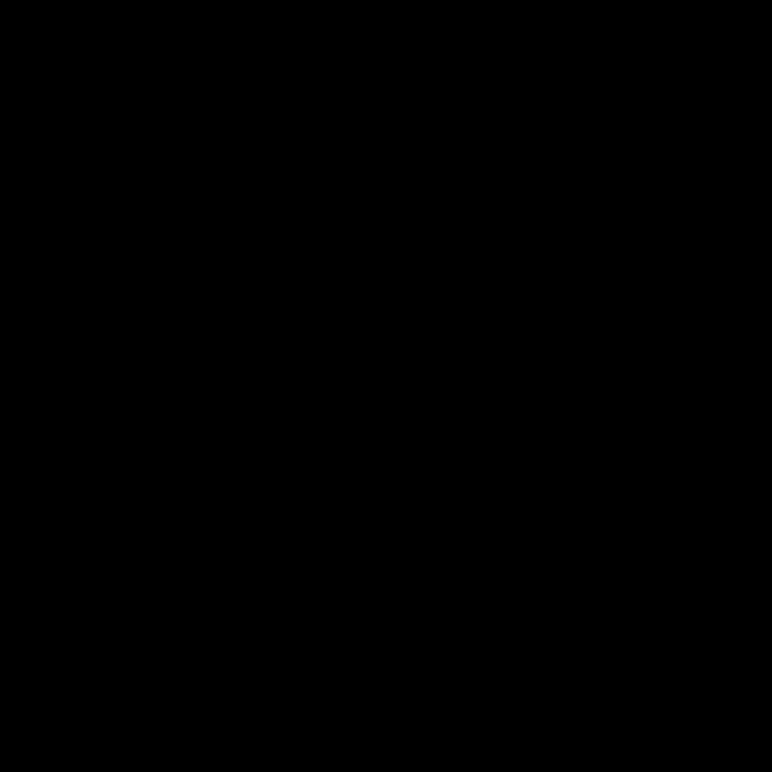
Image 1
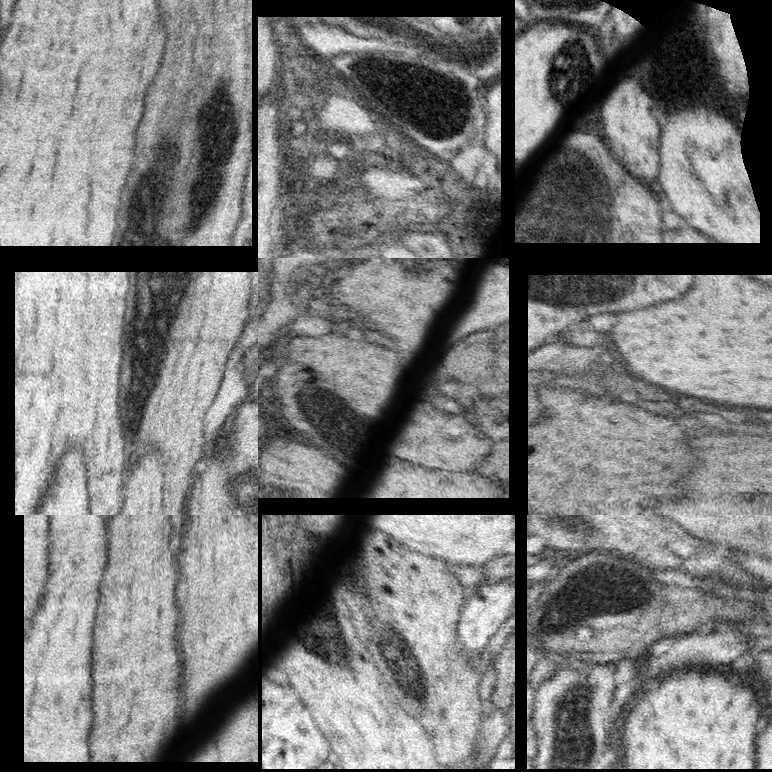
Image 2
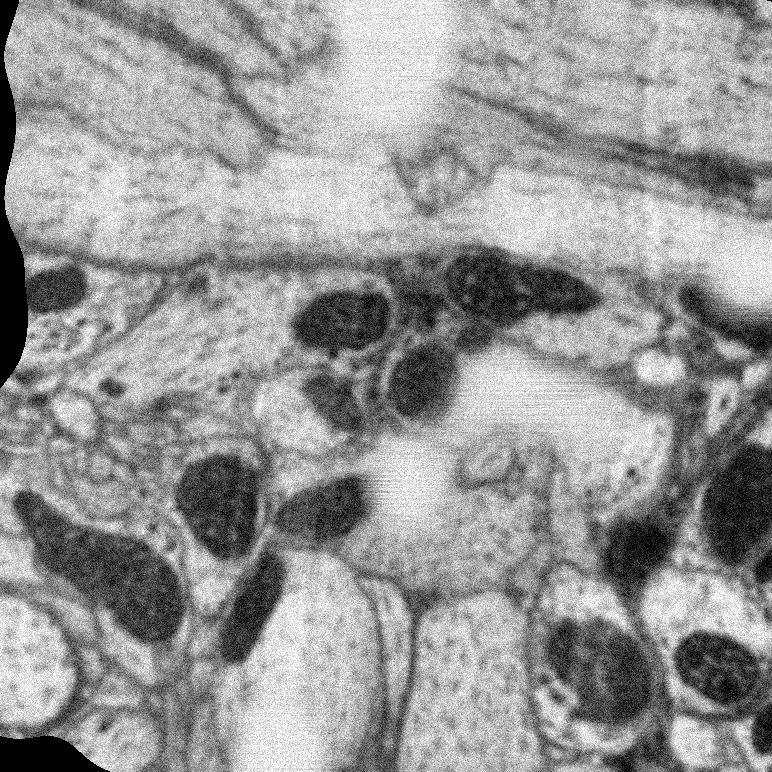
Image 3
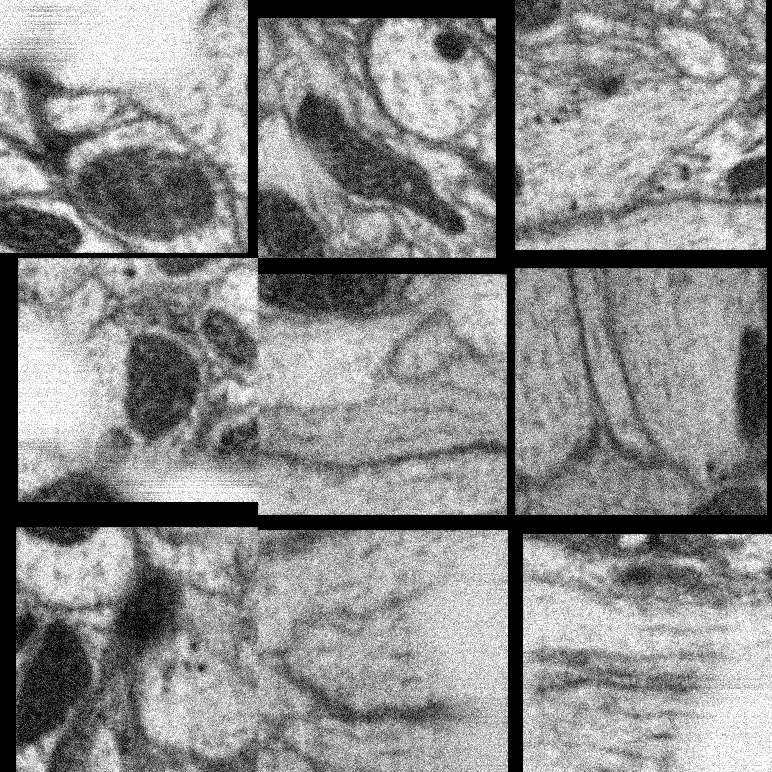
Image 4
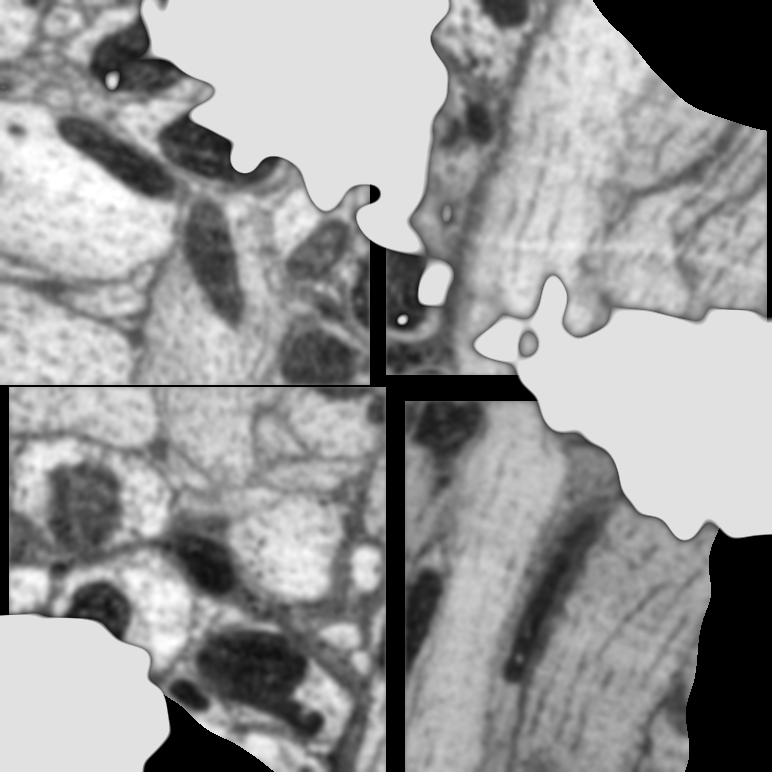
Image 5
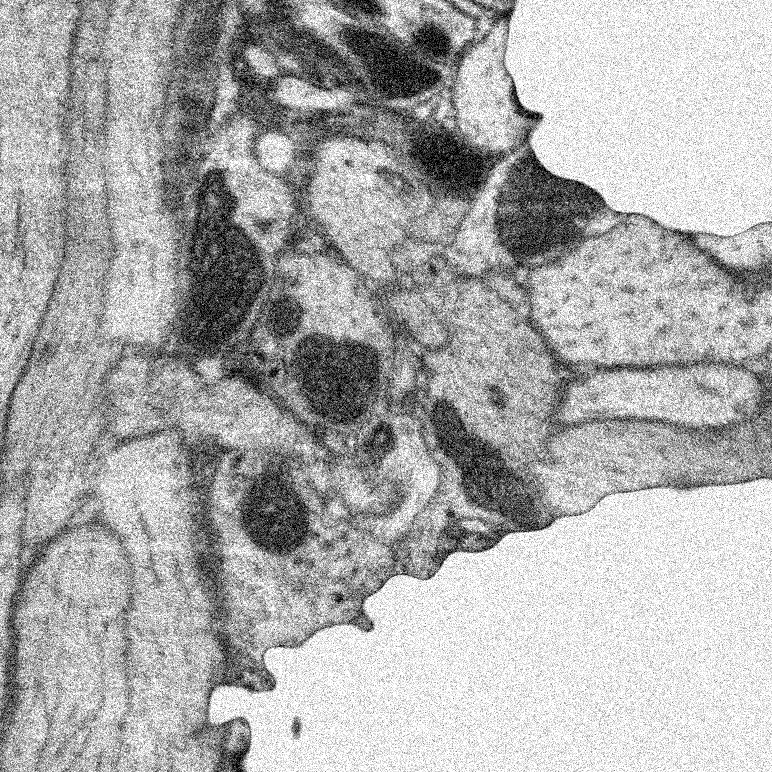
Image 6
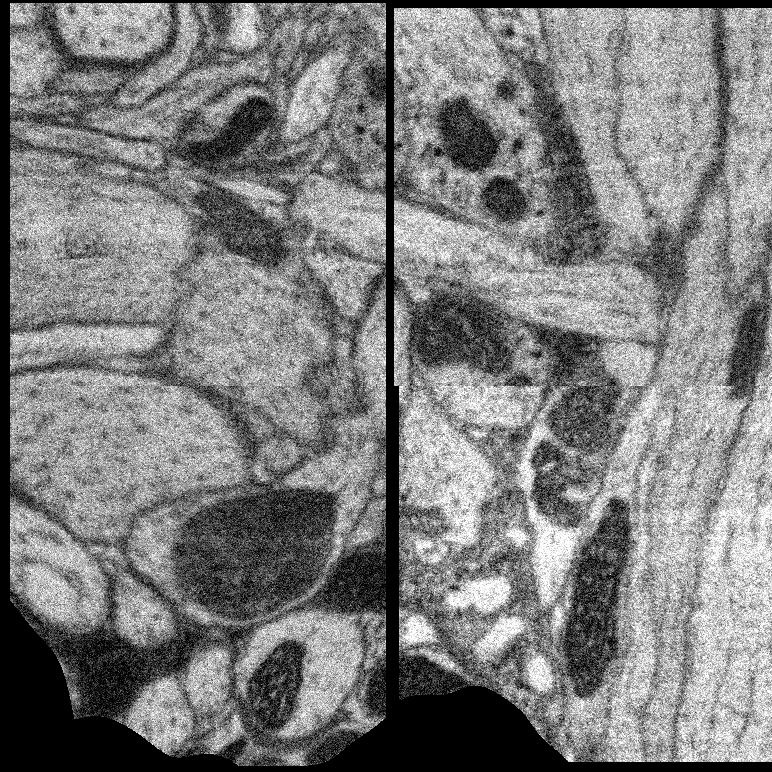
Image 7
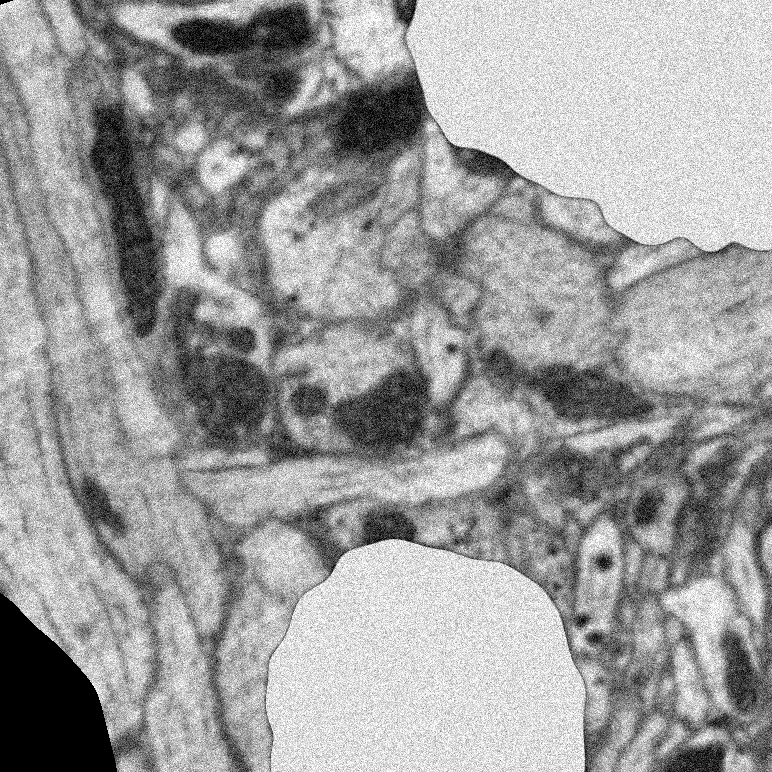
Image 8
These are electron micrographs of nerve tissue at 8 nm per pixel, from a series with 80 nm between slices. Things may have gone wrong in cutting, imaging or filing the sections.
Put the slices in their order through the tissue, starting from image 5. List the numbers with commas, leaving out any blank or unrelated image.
5, 3, 4, 6, 8, 7, 2

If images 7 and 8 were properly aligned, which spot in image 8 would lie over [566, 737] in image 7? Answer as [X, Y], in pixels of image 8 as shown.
[95, 42]

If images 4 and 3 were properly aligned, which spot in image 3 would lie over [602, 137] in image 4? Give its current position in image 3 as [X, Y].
[194, 355]

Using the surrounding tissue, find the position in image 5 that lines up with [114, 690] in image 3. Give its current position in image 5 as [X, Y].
[49, 20]

